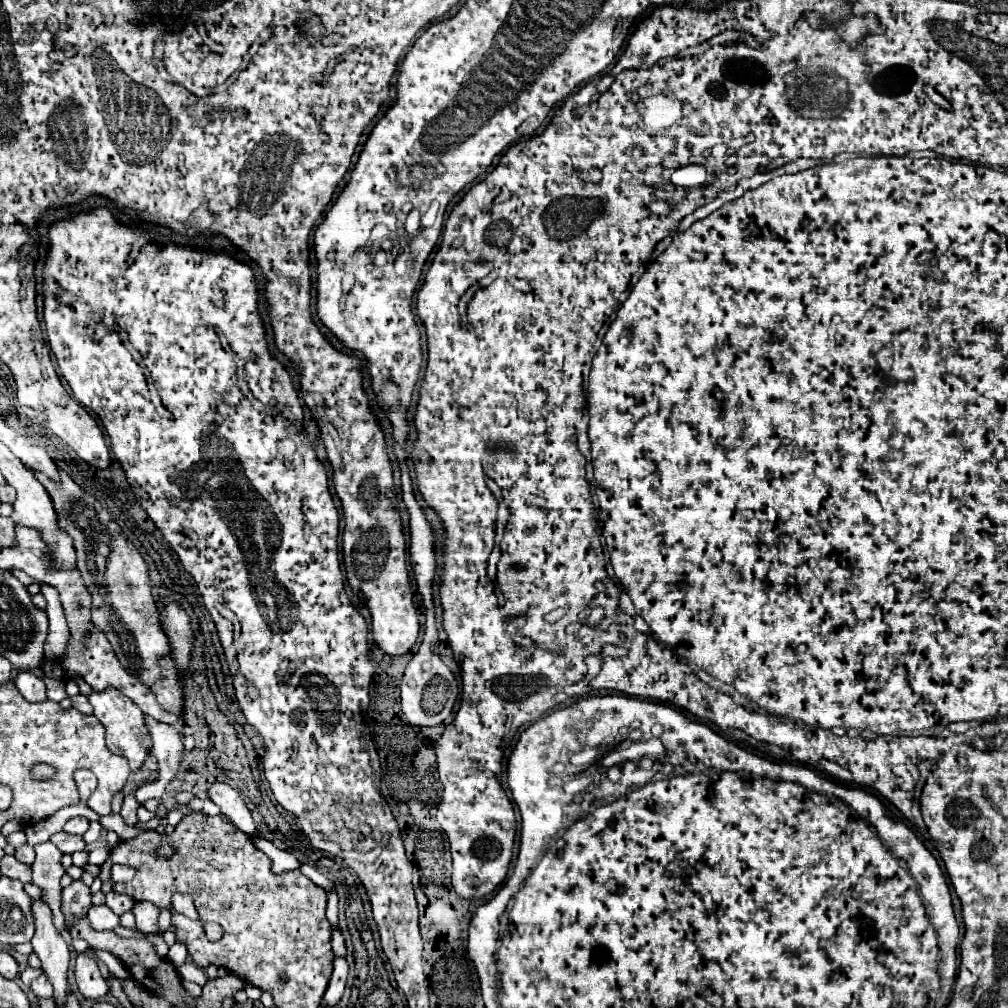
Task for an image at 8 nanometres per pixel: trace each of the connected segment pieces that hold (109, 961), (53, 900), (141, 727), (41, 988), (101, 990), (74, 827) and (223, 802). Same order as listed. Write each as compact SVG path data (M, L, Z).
M92 949L94 954L103 961L108 967L109 971L119 979L130 979L131 974L125 965L114 955L107 951L100 949Z
M40 843L34 847L36 859L32 863L32 877L38 887L44 889L44 901L52 905L54 913L54 925L56 929L64 929L64 917L60 917L60 877L64 875L64 867L60 863L60 849L52 843Z
M106 689L104 693L94 691L88 697L88 701L94 707L94 715L100 719L100 723L106 729L106 741L110 741L110 743L106 743L106 747L116 755L126 757L132 773L142 769L142 765L152 749L152 739L146 729L146 723L144 723L144 713L140 713L140 709L132 701L128 701L128 697L124 697L122 693L116 693L116 689Z
M44 973L32 981L32 991L36 993L36 997L52 997L52 983Z
M80 953L76 959L76 983L86 999L102 999L108 993L106 979L100 975L96 961L86 953Z
M72 817L64 825L64 831L70 833L70 835L84 835L86 829L88 829L88 825L90 825L90 821L86 821L84 817Z
M214 783L210 787L210 799L220 807L220 811L242 831L246 833L250 839L258 839L262 837L258 833L258 827L250 815L250 809L244 801L244 797L226 783Z

